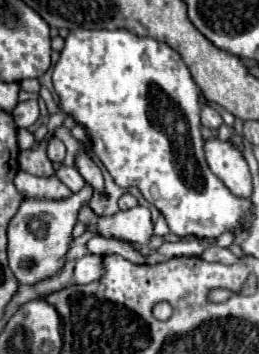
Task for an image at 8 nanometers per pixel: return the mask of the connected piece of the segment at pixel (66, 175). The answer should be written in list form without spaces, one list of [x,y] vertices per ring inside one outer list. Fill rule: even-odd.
[[[62,165],[56,172],[56,176],[70,191],[78,191],[84,185],[84,179],[80,179],[80,173],[73,166]]]

